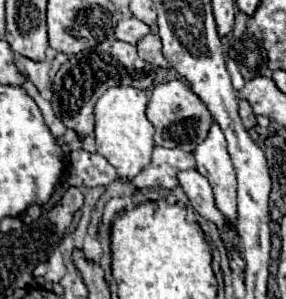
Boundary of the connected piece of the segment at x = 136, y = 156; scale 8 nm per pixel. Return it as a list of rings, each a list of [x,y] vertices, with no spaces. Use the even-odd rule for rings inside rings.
[[[116,86],[110,88],[96,102],[96,146],[98,154],[104,156],[114,168],[120,180],[130,182],[136,174],[150,166],[152,150],[154,150],[154,126],[146,118],[146,94],[144,90],[136,90],[132,86]]]

